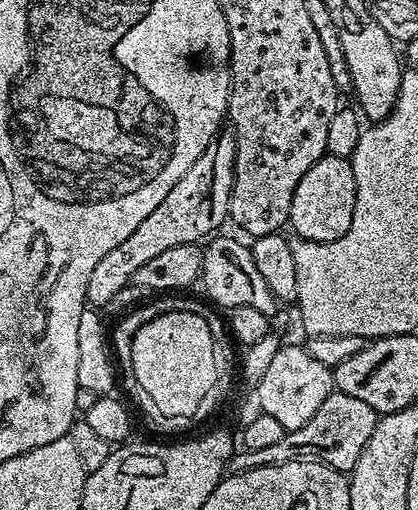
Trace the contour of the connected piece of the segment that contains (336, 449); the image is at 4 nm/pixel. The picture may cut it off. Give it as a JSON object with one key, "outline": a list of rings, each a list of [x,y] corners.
{"outline":[[[334,390],[302,428],[287,431],[282,440],[278,440],[273,447],[256,450],[241,449],[233,453],[230,466],[233,471],[239,472],[313,458],[346,474],[352,470],[354,464],[358,464],[358,456],[362,448],[366,448],[366,440],[370,440],[370,432],[374,432],[377,421],[376,410],[370,408],[370,404]]]}

